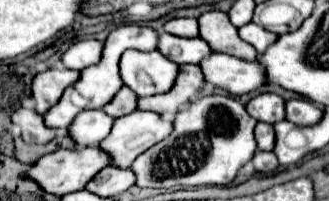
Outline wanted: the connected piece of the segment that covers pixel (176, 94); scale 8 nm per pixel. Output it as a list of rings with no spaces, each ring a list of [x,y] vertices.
[[[181,65],[173,89],[163,95],[141,97],[139,109],[149,109],[157,113],[177,113],[181,107],[189,105],[199,95],[199,91],[203,89],[203,83],[205,83],[205,77],[199,65]]]

